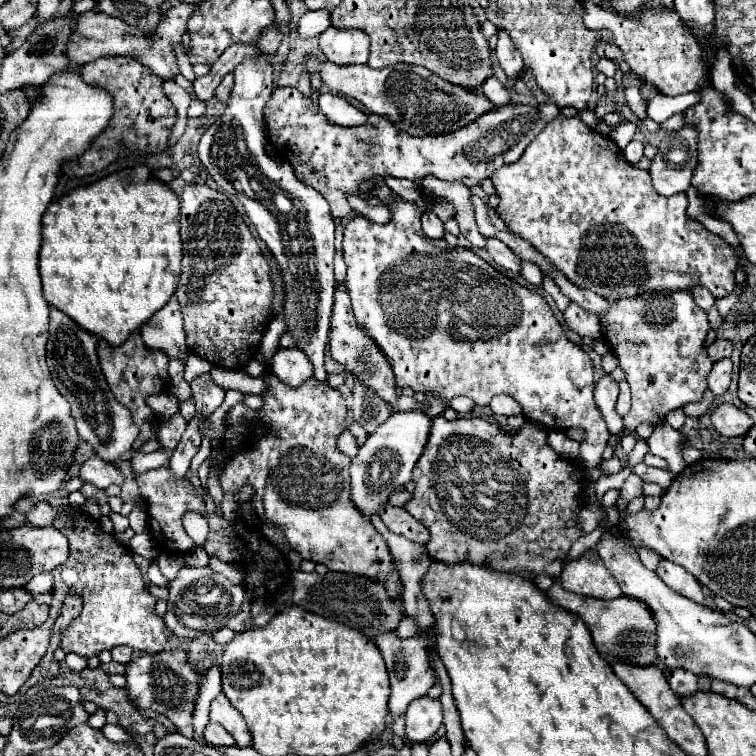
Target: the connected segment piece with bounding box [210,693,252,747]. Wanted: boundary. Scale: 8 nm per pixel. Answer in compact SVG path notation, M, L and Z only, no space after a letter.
M220 693L216 697L216 701L212 701L212 705L210 705L210 721L220 723L224 729L228 729L234 735L238 747L250 745L252 739L250 739L248 727L246 727L242 715L228 703L228 697L226 695Z

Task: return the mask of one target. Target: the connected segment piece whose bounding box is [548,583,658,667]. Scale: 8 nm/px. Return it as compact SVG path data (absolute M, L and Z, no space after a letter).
M556 583L552 589L548 589L548 597L558 603L560 607L580 615L580 619L588 625L594 645L598 647L598 653L608 661L620 661L628 665L640 665L648 667L658 661L656 655L656 621L652 619L652 611L644 607L638 599L628 599L626 595L604 601L604 599L592 599L576 593L568 593Z

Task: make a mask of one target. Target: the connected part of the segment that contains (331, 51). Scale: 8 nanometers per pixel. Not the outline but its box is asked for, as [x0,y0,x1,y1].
[320,25,370,65]

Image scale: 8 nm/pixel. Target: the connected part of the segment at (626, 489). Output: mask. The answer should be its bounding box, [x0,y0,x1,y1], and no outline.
[620,473,644,501]

